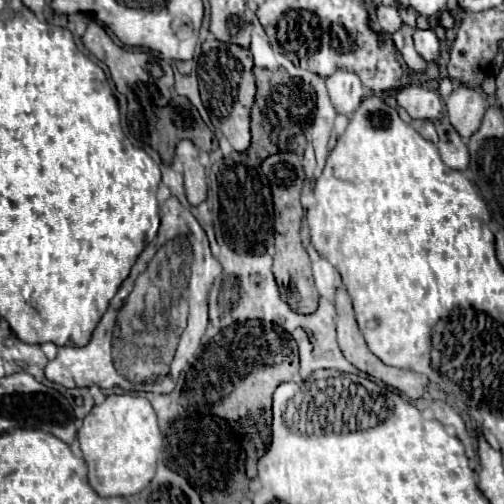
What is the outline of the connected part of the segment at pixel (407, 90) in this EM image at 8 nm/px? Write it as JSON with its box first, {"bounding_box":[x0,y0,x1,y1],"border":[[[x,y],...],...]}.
{"bounding_box":[395,85,441,119],"border":[[[407,85],[397,89],[395,101],[403,107],[413,119],[441,119],[441,97],[437,91],[429,91],[419,85]]]}

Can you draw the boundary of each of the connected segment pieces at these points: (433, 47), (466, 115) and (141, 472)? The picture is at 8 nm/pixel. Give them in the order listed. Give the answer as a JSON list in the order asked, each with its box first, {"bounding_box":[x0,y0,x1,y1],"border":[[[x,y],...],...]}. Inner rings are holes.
[{"bounding_box":[415,29,439,61],"border":[[[417,29],[417,31],[415,31],[415,49],[417,49],[427,61],[437,59],[437,55],[439,55],[439,39],[437,39],[437,35],[435,35],[431,29],[427,29],[427,31]]]},{"bounding_box":[447,85,485,137],"border":[[[459,85],[447,99],[449,121],[461,137],[471,137],[479,129],[485,109],[485,93],[481,89],[471,89],[467,85]]]},{"bounding_box":[77,395,163,497],"border":[[[109,395],[83,419],[77,437],[89,469],[89,485],[97,495],[129,497],[143,491],[151,483],[151,477],[155,477],[163,437],[157,427],[155,411],[145,397]]]}]

